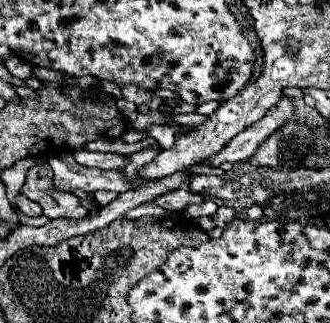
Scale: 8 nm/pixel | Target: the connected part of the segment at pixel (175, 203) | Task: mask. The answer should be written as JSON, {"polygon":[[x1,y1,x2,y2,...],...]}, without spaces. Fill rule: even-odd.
{"polygon":[[180,187,178,191,168,191,166,195,160,195,152,203,168,211,182,211,188,203,200,203,200,201,202,201,202,195,194,195,188,187]]}

